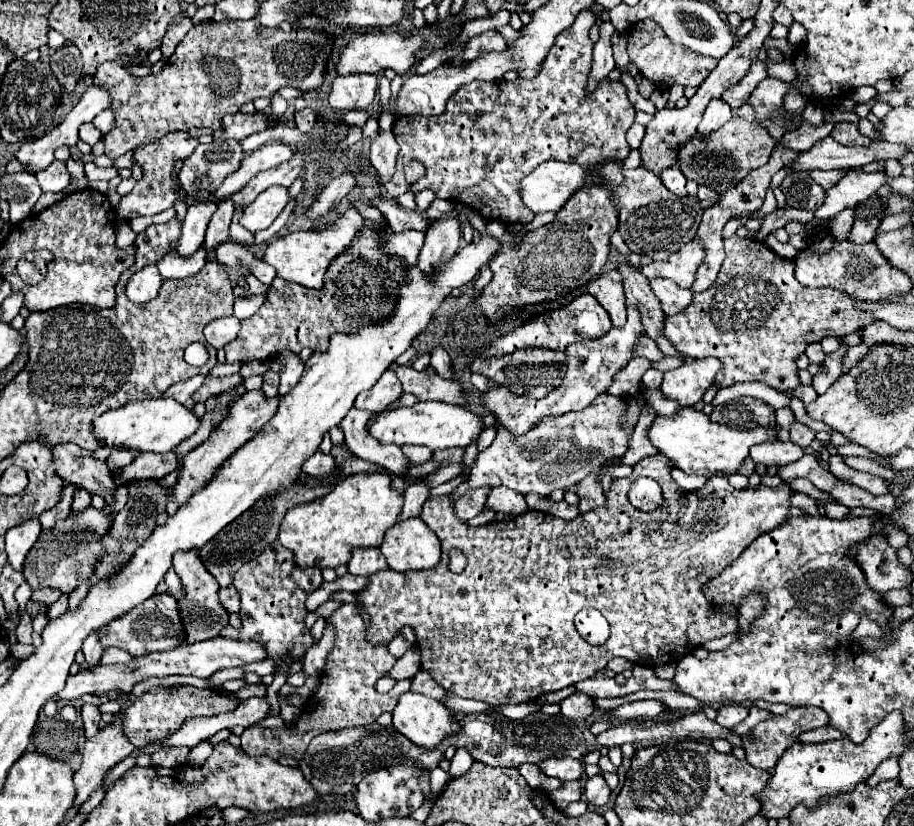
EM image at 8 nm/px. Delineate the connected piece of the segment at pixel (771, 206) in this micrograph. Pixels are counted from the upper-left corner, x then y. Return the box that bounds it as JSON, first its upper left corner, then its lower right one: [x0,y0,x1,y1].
[743,188,777,218]

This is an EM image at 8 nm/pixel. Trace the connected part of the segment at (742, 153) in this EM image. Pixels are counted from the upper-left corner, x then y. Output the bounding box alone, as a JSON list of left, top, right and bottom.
[679,116,777,194]

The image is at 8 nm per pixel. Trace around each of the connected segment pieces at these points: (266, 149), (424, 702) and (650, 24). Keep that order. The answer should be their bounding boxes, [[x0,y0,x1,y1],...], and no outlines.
[[213,144,291,202],[393,692,457,748],[627,18,717,88]]

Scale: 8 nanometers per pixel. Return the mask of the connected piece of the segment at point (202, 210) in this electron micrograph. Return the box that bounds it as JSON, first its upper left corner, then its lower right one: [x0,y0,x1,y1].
[177,202,217,256]

